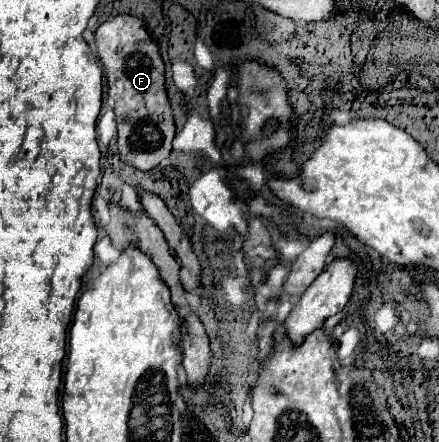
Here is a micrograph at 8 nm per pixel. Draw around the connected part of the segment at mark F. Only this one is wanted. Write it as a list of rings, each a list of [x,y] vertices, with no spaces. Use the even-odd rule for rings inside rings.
[[[116,16],[114,20],[106,20],[96,30],[96,44],[98,44],[98,56],[106,70],[106,82],[108,82],[108,94],[114,98],[116,106],[116,124],[118,124],[118,150],[124,162],[140,168],[140,170],[152,170],[156,168],[164,158],[172,152],[172,138],[176,134],[172,106],[166,92],[166,78],[164,78],[164,60],[160,56],[160,48],[154,42],[150,42],[150,32],[146,38],[146,26],[138,18],[130,20],[134,16]]]

